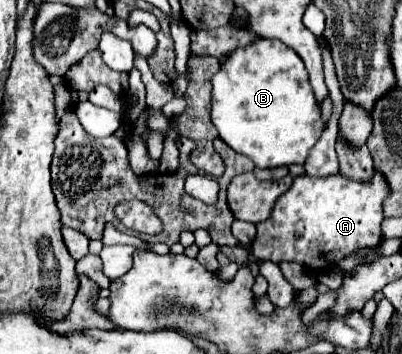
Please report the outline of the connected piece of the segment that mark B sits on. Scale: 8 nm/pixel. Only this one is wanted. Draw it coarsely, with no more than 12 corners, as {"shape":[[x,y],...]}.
{"shape":[[256,39],[220,63],[210,119],[260,169],[326,131],[304,61]]}

